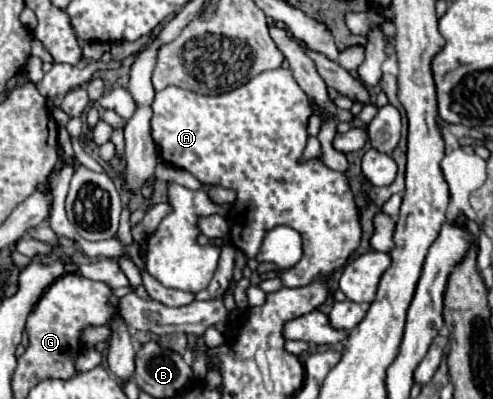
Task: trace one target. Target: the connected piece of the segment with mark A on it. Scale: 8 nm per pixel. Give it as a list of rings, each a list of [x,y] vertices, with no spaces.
[[[276,68],[262,72],[248,84],[220,96],[202,96],[176,86],[168,86],[156,92],[152,110],[152,136],[158,142],[162,158],[166,162],[188,170],[202,184],[234,188],[238,192],[238,198],[232,204],[232,212],[228,212],[226,218],[230,224],[232,244],[240,248],[248,258],[254,258],[258,254],[262,238],[272,226],[284,224],[300,232],[304,240],[302,260],[287,270],[279,269],[273,263],[263,262],[258,266],[259,273],[275,271],[283,286],[298,288],[310,284],[318,276],[332,276],[332,272],[342,268],[350,254],[356,252],[362,228],[346,176],[342,172],[326,168],[318,158],[306,164],[298,164],[298,158],[302,156],[308,142],[306,124],[312,114],[312,106],[302,88],[296,84],[290,70]]]

